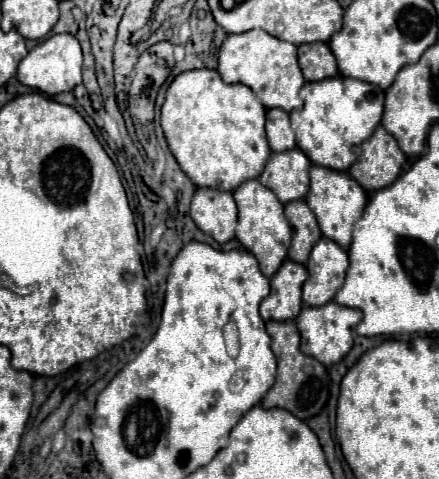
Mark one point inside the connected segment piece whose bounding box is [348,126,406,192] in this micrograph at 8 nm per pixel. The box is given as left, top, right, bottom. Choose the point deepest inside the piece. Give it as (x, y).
(381, 160)

